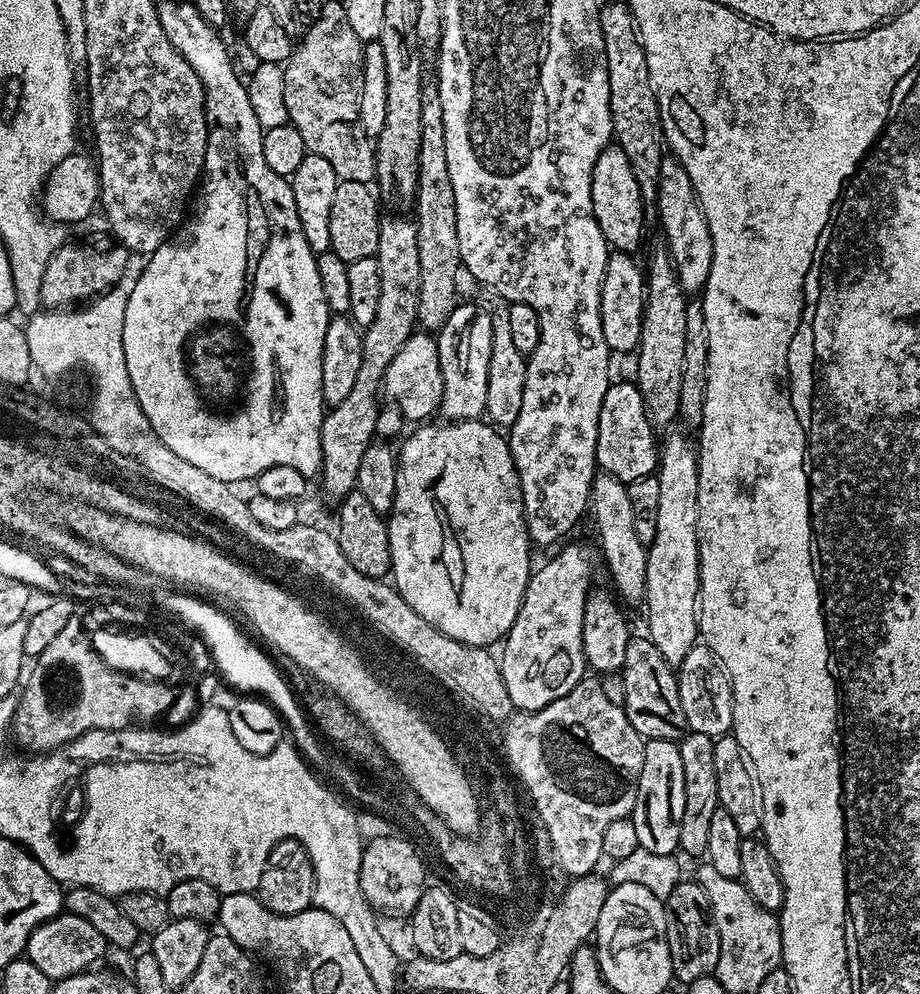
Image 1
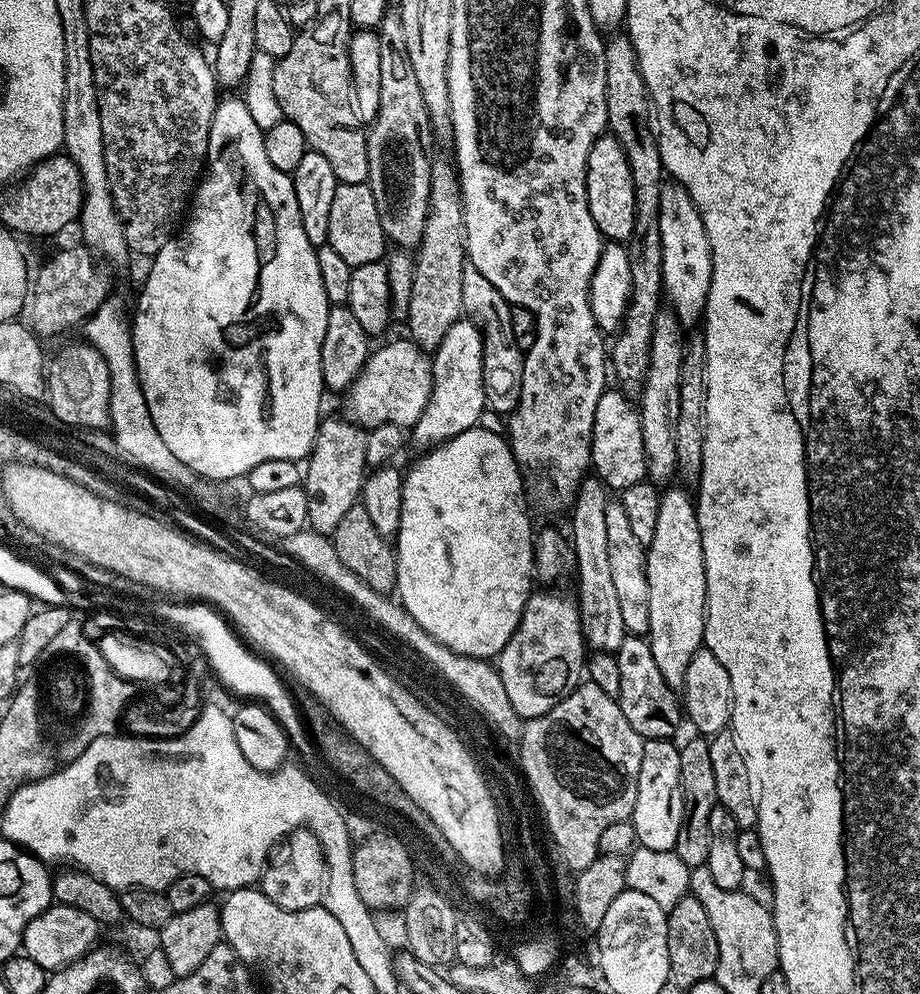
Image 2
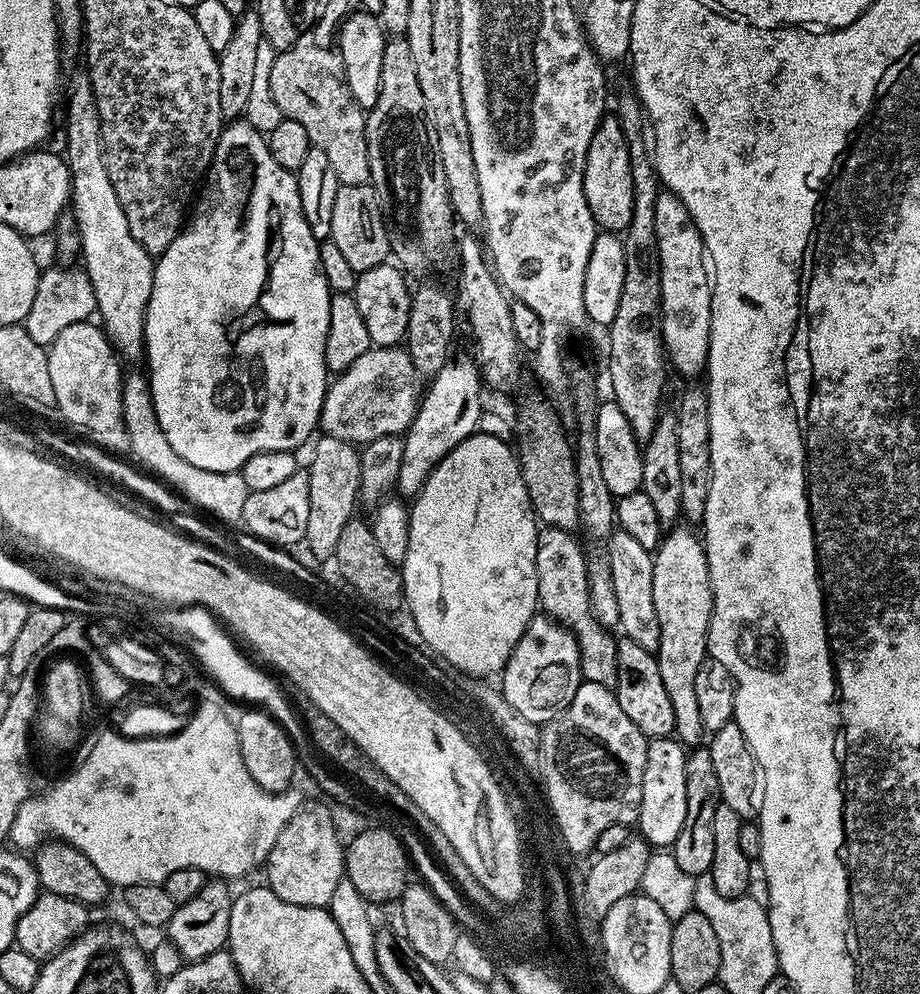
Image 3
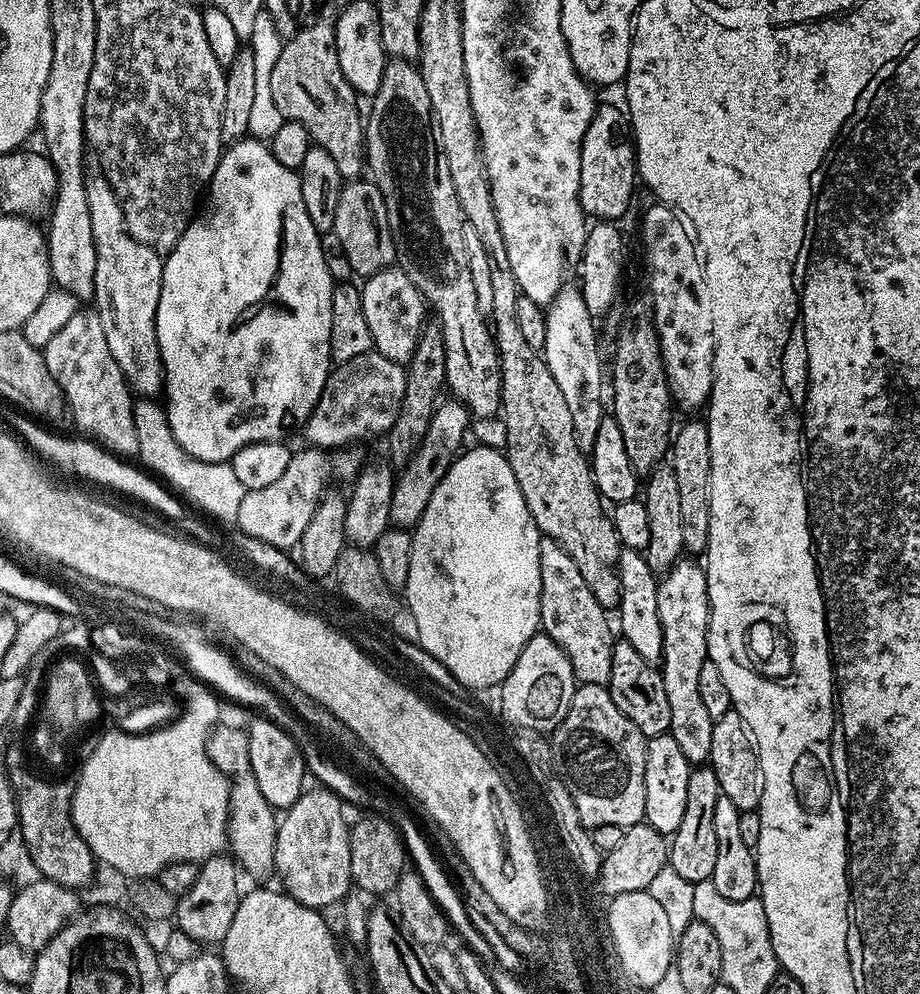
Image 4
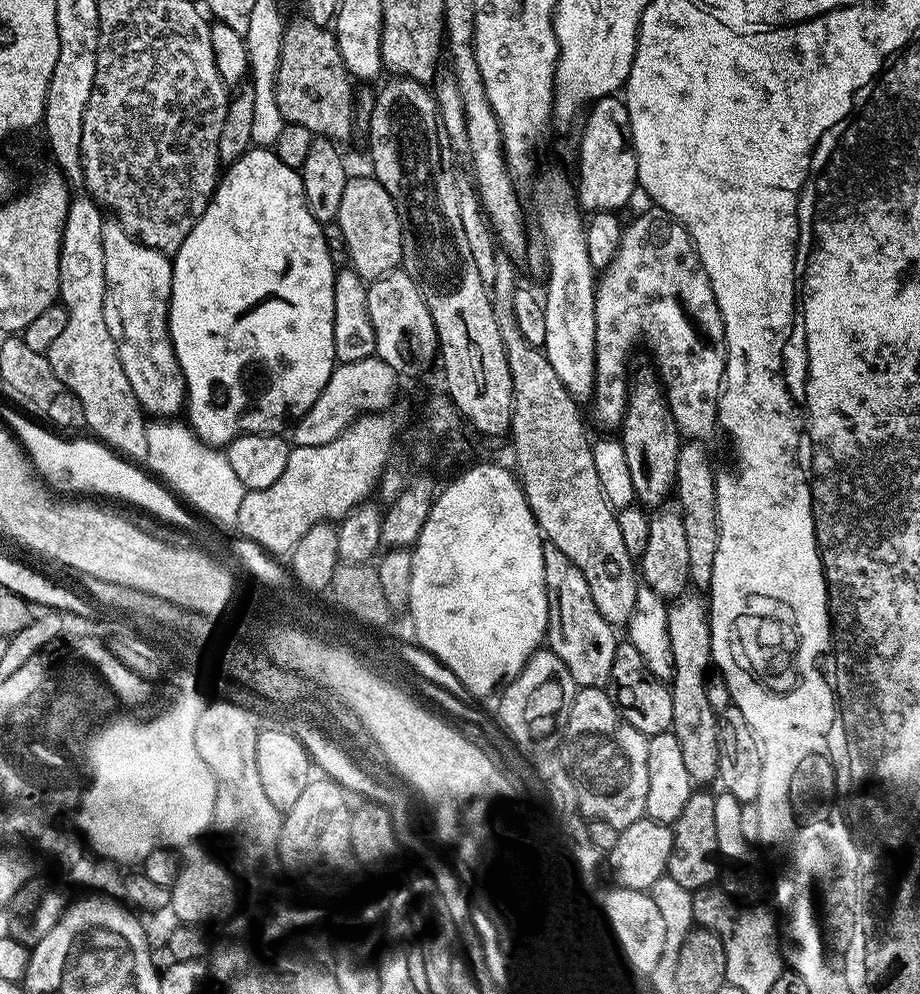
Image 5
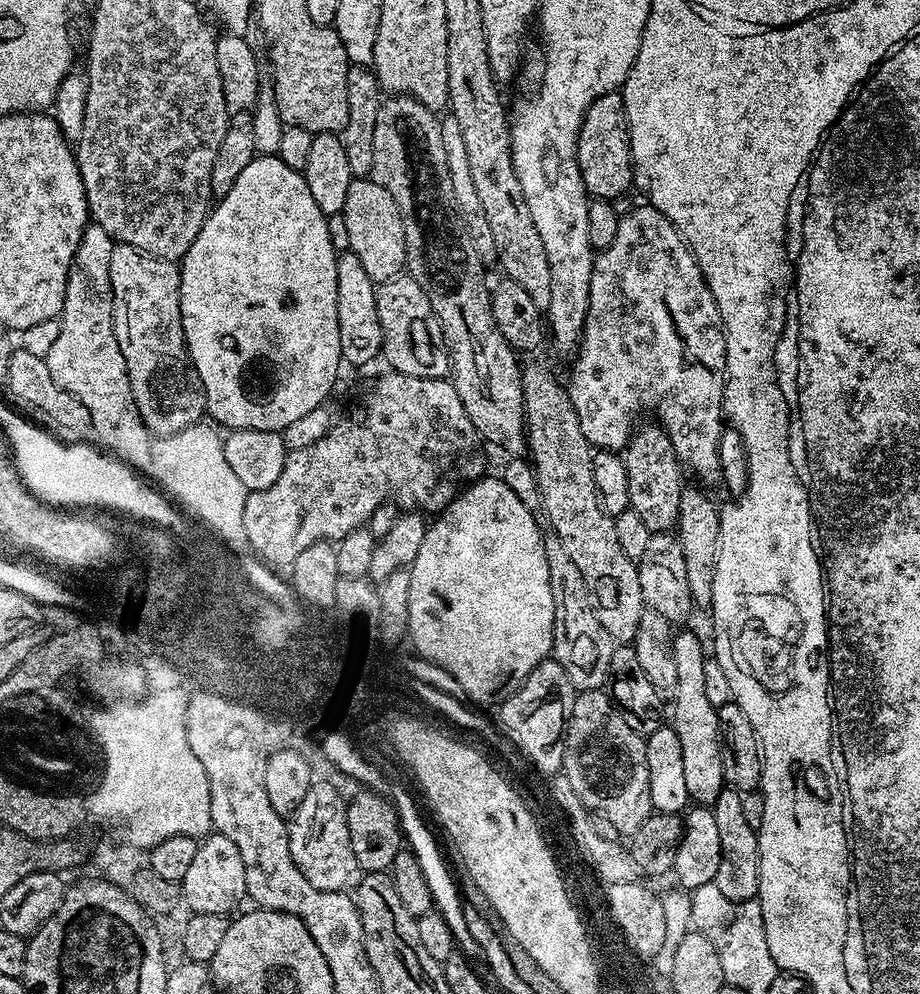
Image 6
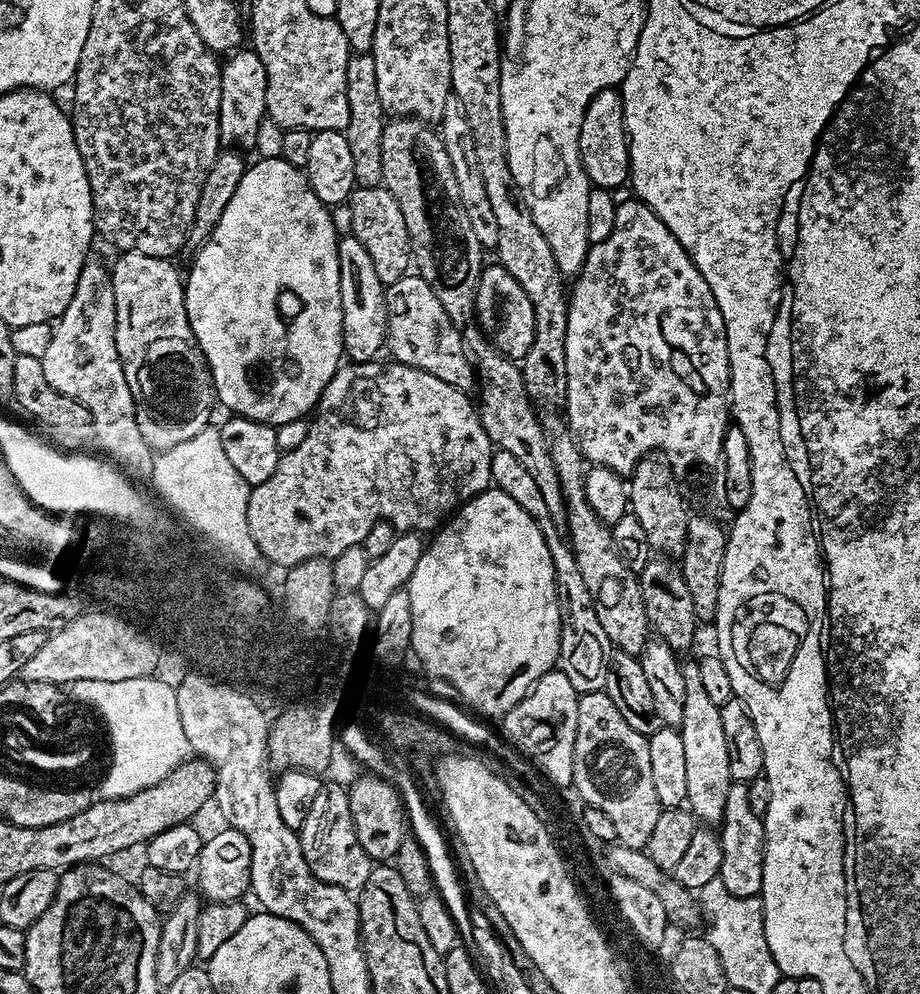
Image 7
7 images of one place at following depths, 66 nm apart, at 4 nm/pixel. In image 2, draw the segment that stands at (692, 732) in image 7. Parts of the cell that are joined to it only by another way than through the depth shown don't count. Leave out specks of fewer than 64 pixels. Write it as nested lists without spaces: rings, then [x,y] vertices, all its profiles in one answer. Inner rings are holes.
[[[669,487],[661,495],[654,542],[646,546],[646,582],[650,582],[650,626],[646,639],[658,670],[662,670],[662,678],[666,678],[673,690],[680,690],[684,687],[690,660],[704,642],[704,614],[708,603],[702,534],[694,496],[687,487],[676,487]]]

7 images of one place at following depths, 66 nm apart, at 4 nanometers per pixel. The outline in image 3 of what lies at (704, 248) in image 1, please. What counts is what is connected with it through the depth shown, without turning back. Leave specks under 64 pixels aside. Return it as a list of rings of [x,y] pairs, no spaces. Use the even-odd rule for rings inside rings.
[[[667,190],[661,191],[656,203],[654,214],[654,230],[656,231],[656,245],[660,255],[660,325],[664,331],[664,350],[667,359],[684,376],[696,376],[705,371],[708,363],[708,339],[712,329],[712,281],[710,268],[706,263],[704,240],[696,223],[690,218],[686,206],[677,196]]]

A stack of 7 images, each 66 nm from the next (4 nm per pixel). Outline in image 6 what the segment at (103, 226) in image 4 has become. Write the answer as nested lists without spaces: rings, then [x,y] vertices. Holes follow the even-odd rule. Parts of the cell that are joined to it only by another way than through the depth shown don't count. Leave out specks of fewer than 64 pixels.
[[[113,243],[110,254],[110,282],[112,283],[112,321],[122,358],[126,362],[126,374],[130,378],[130,390],[138,406],[138,414],[153,437],[178,434],[186,426],[201,423],[206,412],[202,378],[192,365],[192,359],[184,345],[182,314],[180,313],[180,270],[171,260],[151,256],[129,244]]]

